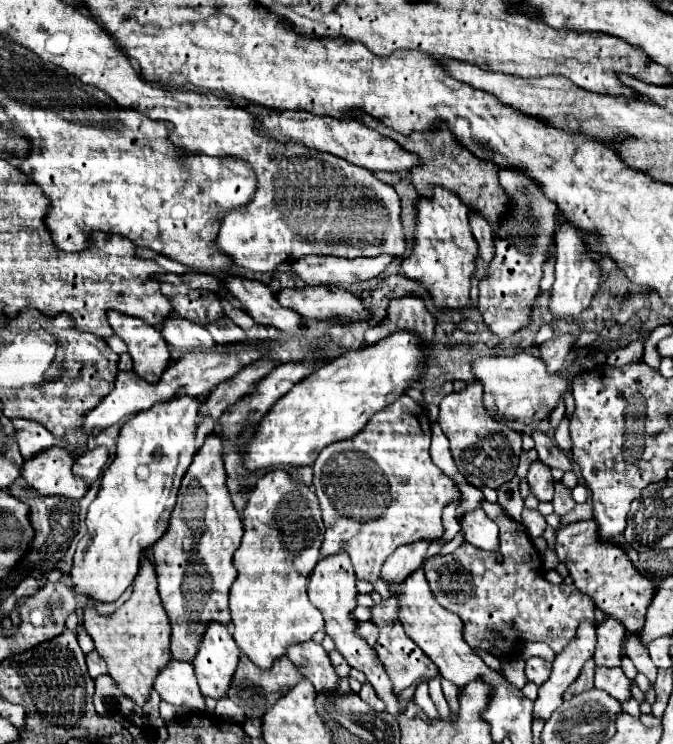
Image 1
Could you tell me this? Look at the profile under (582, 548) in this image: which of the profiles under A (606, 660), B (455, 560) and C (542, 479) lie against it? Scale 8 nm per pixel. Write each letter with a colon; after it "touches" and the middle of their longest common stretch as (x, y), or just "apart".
A: touches (617, 620)
B: touches (584, 593)
C: apart

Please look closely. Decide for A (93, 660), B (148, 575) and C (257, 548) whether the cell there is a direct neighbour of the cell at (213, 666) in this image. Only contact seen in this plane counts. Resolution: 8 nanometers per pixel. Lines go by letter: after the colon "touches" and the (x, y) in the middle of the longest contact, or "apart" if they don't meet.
A: apart
B: apart
C: touches (235, 642)

